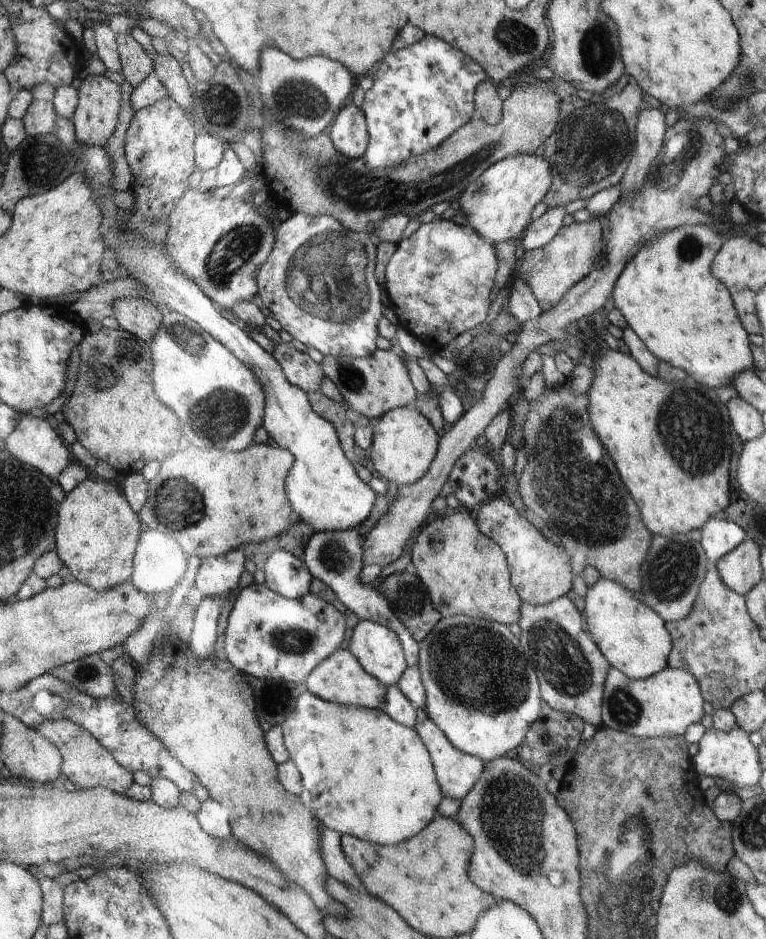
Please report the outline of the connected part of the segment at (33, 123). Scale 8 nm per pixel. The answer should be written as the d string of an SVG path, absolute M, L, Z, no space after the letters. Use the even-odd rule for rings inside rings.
M33 99L22 121L28 137L56 132L57 114L52 101Z

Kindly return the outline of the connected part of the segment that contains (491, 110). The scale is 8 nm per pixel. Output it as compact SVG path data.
M492 80L480 82L474 93L476 117L489 125L500 122L503 111L503 100L498 97L498 85Z

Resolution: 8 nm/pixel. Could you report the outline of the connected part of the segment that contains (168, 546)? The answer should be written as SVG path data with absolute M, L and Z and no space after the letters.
M156 529L143 532L136 550L136 576L132 582L140 592L168 593L186 570L186 556L180 543Z

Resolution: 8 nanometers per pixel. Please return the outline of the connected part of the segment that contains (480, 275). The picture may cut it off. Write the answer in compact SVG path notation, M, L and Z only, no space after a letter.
M435 218L433 221L428 223L422 223L420 227L412 233L408 238L404 238L397 243L397 249L392 253L390 260L385 268L385 286L388 289L388 294L390 300L389 305L391 309L395 312L398 319L398 326L404 327L410 331L420 342L424 345L432 348L439 349L441 347L450 344L454 339L458 338L462 332L478 326L481 322L484 322L488 310L490 310L490 303L493 299L494 291L494 281L497 269L497 256L495 248L484 240L476 231L465 227L463 225L458 225L452 220L446 220L442 218Z

